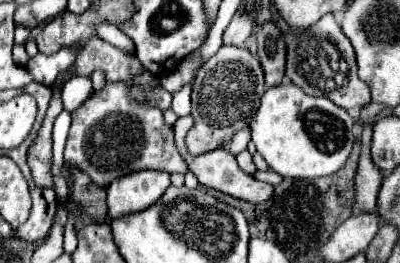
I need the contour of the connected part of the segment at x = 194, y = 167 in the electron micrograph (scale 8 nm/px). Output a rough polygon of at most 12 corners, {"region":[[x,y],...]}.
{"region":[[192,116],[177,118],[175,144],[199,184],[251,204],[267,202],[273,186],[245,174],[235,156],[189,156]]}

